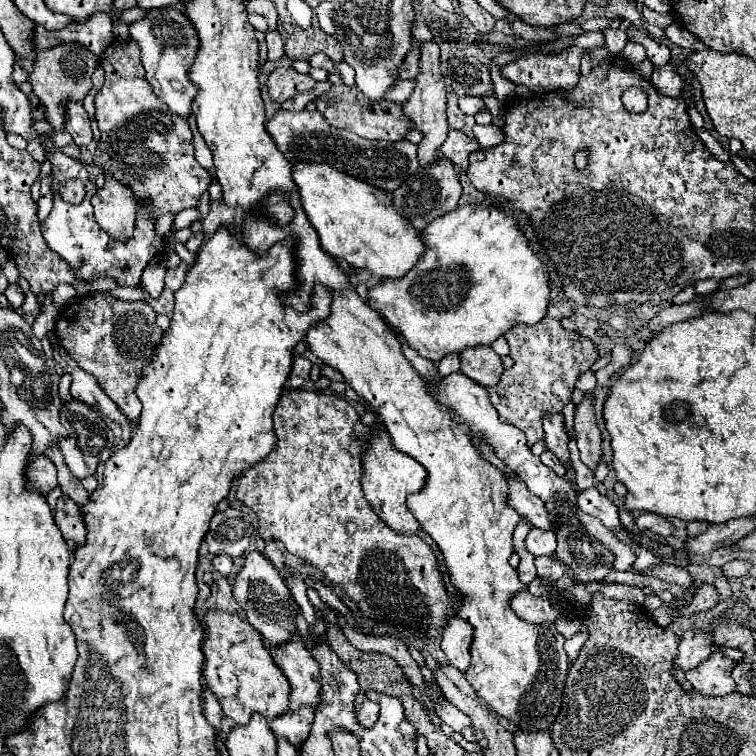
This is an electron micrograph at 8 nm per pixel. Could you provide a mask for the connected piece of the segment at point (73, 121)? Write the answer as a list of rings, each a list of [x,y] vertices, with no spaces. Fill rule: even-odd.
[[[71,103],[67,105],[67,125],[65,129],[71,133],[73,141],[79,147],[87,147],[93,139],[91,125],[89,125],[89,115],[83,107],[83,103]]]

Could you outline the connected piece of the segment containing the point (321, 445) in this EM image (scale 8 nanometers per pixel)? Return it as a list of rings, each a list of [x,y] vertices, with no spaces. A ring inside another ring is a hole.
[[[289,391],[287,395],[283,395],[279,399],[279,405],[273,413],[273,427],[275,427],[275,435],[277,435],[277,445],[275,449],[265,457],[261,459],[257,465],[249,467],[241,479],[239,479],[239,489],[237,489],[237,499],[241,499],[245,505],[249,505],[251,509],[255,509],[257,517],[259,517],[259,537],[263,537],[265,541],[281,541],[285,545],[285,549],[289,553],[293,553],[295,557],[299,557],[303,563],[319,569],[327,581],[331,581],[333,585],[339,585],[345,595],[359,607],[359,613],[367,619],[373,619],[373,621],[379,621],[379,623],[387,623],[391,627],[395,627],[395,637],[399,641],[403,641],[407,647],[415,647],[415,649],[421,649],[429,643],[433,643],[441,629],[445,627],[445,623],[457,615],[459,611],[459,605],[461,605],[461,597],[457,593],[449,593],[447,587],[445,587],[445,581],[443,581],[443,573],[439,569],[439,563],[437,563],[437,557],[433,555],[431,547],[421,539],[421,537],[415,537],[415,535],[399,535],[395,533],[393,529],[389,529],[383,521],[379,521],[377,513],[373,513],[371,505],[365,501],[363,497],[363,487],[361,487],[361,475],[363,475],[363,463],[361,463],[361,455],[363,455],[363,439],[355,437],[353,435],[353,425],[359,421],[359,415],[357,411],[343,399],[343,397],[337,397],[337,395],[327,395],[327,393],[319,393],[319,391]]]

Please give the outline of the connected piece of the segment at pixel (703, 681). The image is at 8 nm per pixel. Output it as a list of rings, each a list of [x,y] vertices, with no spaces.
[[[715,649],[713,655],[701,663],[693,673],[687,673],[685,679],[705,697],[715,695],[727,695],[735,691],[735,681],[731,677],[731,671],[735,667],[735,661],[727,657],[721,649]]]

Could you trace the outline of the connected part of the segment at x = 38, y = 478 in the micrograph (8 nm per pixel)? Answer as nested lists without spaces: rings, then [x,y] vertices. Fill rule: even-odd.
[[[37,457],[37,461],[31,461],[25,471],[25,481],[27,489],[47,495],[51,489],[57,487],[57,473],[55,465],[49,457]]]

